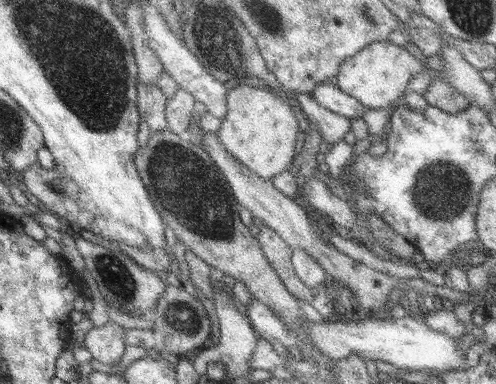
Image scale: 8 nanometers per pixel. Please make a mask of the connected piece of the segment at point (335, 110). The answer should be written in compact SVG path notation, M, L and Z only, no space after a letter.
M329 82L318 84L308 94L325 110L349 120L361 118L362 114L368 109Z

